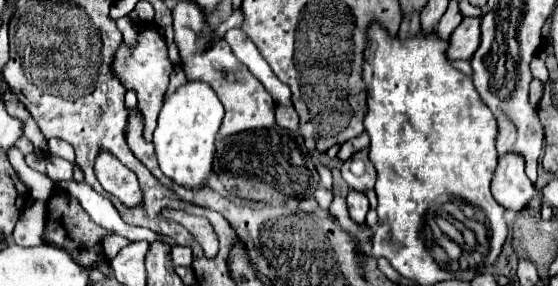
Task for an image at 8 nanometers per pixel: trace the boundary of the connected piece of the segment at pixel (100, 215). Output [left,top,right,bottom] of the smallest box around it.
[54,182,177,246]

